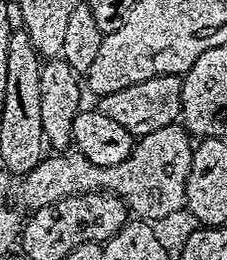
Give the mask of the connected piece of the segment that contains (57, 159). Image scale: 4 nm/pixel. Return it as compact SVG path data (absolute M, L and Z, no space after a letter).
M181 125L156 128L156 132L141 135L128 160L112 164L112 168L92 164L88 156L73 148L51 155L51 158L50 155L43 157L42 162L32 168L32 172L21 175L22 187L19 190L17 187L16 198L27 206L27 211L33 212L48 204L56 204L56 200L64 200L68 196L99 192L114 194L126 205L131 215L142 220L166 218L185 207L186 181L194 146L191 135Z

